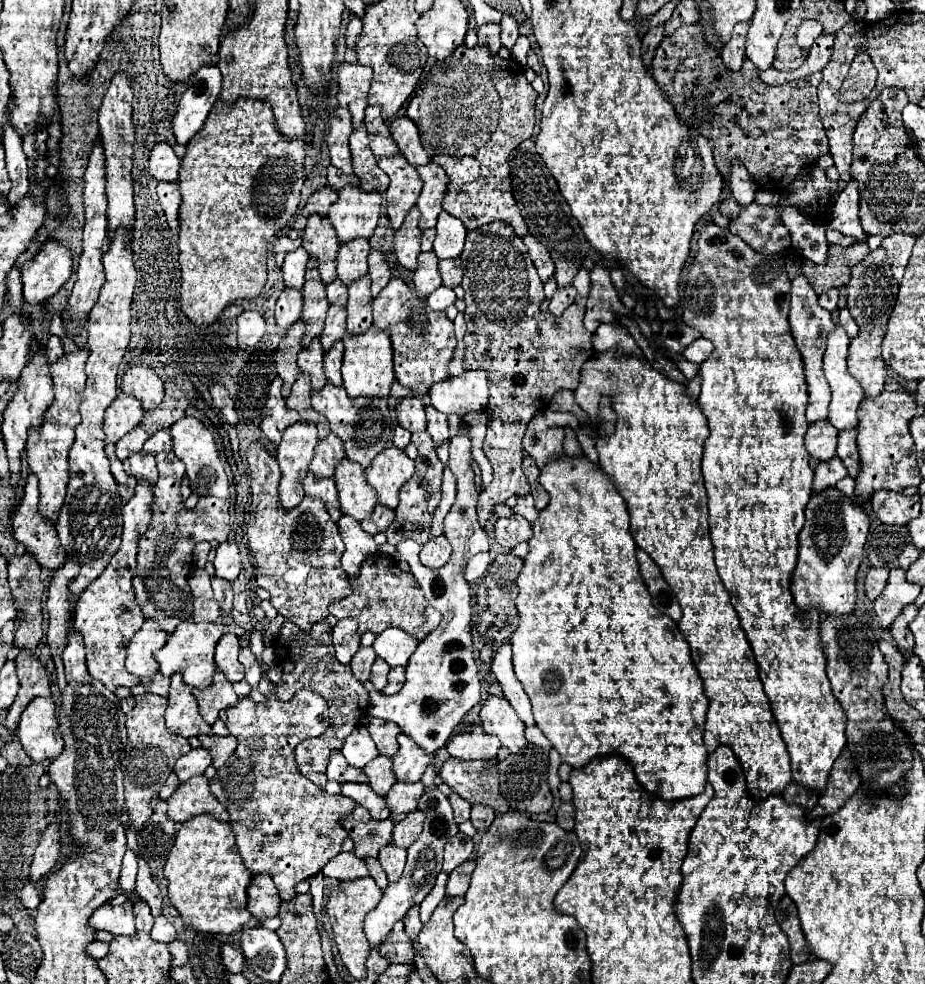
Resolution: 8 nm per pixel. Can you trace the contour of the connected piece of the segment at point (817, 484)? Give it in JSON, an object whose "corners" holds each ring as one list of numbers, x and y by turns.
{"corners":[[837,455,831,461,821,461,815,469,813,491,823,491,825,487,833,487,843,477,847,477,847,469]]}

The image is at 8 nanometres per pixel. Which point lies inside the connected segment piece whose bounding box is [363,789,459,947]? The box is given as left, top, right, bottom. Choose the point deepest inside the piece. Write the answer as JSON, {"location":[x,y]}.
{"location":[424,858]}

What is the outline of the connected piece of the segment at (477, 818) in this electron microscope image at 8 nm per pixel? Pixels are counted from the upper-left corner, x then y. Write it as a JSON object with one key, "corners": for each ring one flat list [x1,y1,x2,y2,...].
{"corners":[[485,805,471,807,471,823,475,829,487,829,493,819,495,819,495,813,489,807,485,807]]}

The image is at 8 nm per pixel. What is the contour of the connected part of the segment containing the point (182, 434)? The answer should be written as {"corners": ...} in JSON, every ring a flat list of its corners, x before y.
{"corners":[[183,417,171,427,171,439,173,439,173,453,187,465,187,477,191,481,191,489,197,495,215,495,215,497,229,497,229,481,225,467,219,459,215,439,211,431,195,417]]}

